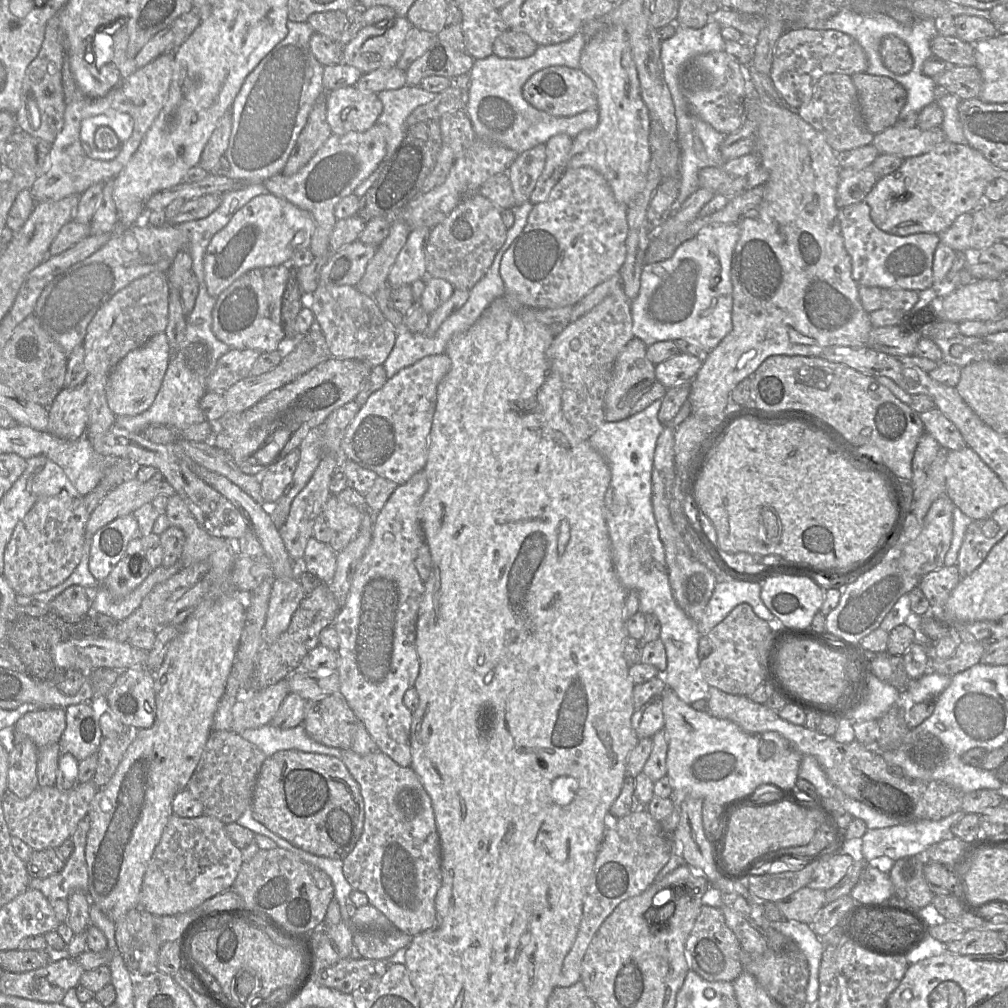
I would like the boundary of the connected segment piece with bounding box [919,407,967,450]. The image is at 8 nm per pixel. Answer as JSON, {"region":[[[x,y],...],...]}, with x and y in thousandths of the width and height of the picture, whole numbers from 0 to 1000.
{"region":[[[928,404],[912,413],[918,429],[928,435],[934,444],[953,446],[959,442],[949,424],[931,405]]]}

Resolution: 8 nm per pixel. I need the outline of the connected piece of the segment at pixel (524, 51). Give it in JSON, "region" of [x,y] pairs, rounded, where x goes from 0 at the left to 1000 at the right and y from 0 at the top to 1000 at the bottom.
{"region":[[[504,29],[490,41],[489,53],[496,58],[518,59],[529,55],[534,46],[523,34]]]}

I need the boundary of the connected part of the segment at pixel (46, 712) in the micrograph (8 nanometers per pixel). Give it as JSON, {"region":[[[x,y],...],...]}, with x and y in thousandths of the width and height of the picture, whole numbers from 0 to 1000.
{"region":[[[44,702],[29,705],[14,719],[14,735],[29,732],[40,743],[58,737],[65,721],[64,704]]]}

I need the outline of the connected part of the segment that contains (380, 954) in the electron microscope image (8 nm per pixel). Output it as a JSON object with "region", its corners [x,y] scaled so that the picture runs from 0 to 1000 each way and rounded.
{"region":[[[392,921],[386,924],[352,922],[350,924],[351,938],[361,951],[385,951],[396,941],[404,940],[409,934],[409,929]]]}

